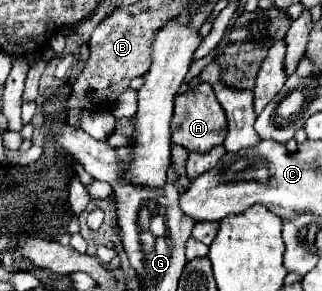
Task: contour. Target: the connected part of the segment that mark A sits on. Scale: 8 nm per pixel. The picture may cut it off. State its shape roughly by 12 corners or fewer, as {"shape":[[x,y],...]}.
{"shape":[[211,84],[175,98],[171,142],[207,152],[227,118]]}

